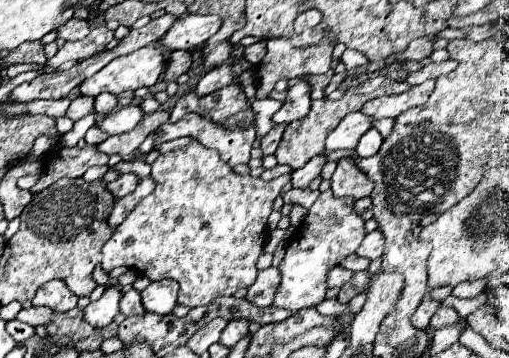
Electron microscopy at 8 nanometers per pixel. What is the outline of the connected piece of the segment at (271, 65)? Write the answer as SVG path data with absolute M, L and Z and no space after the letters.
M289 38L267 40L267 54L259 64L257 98L267 98L279 80L301 74L325 74L331 68L331 44L317 44L305 50L291 46Z

